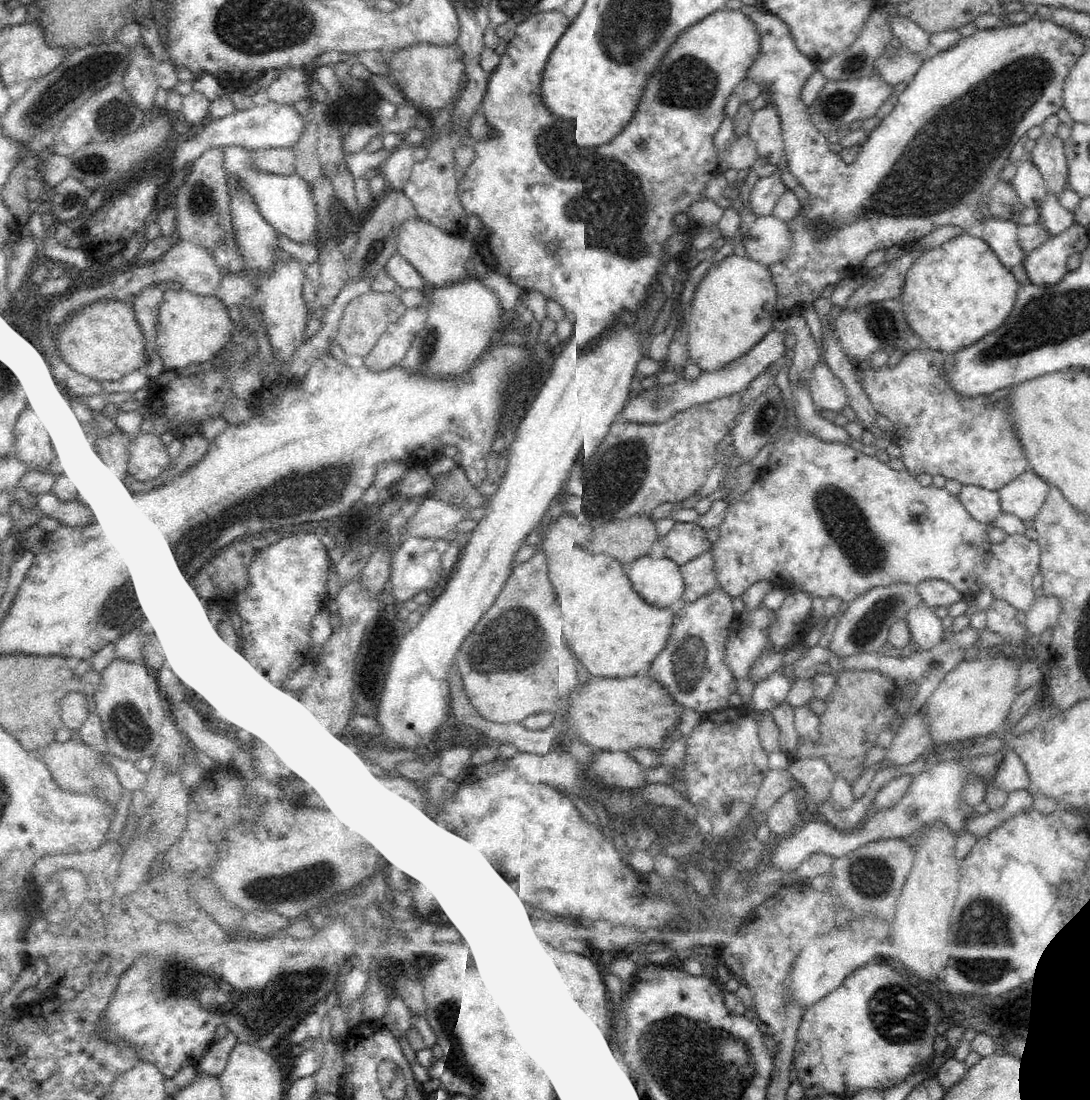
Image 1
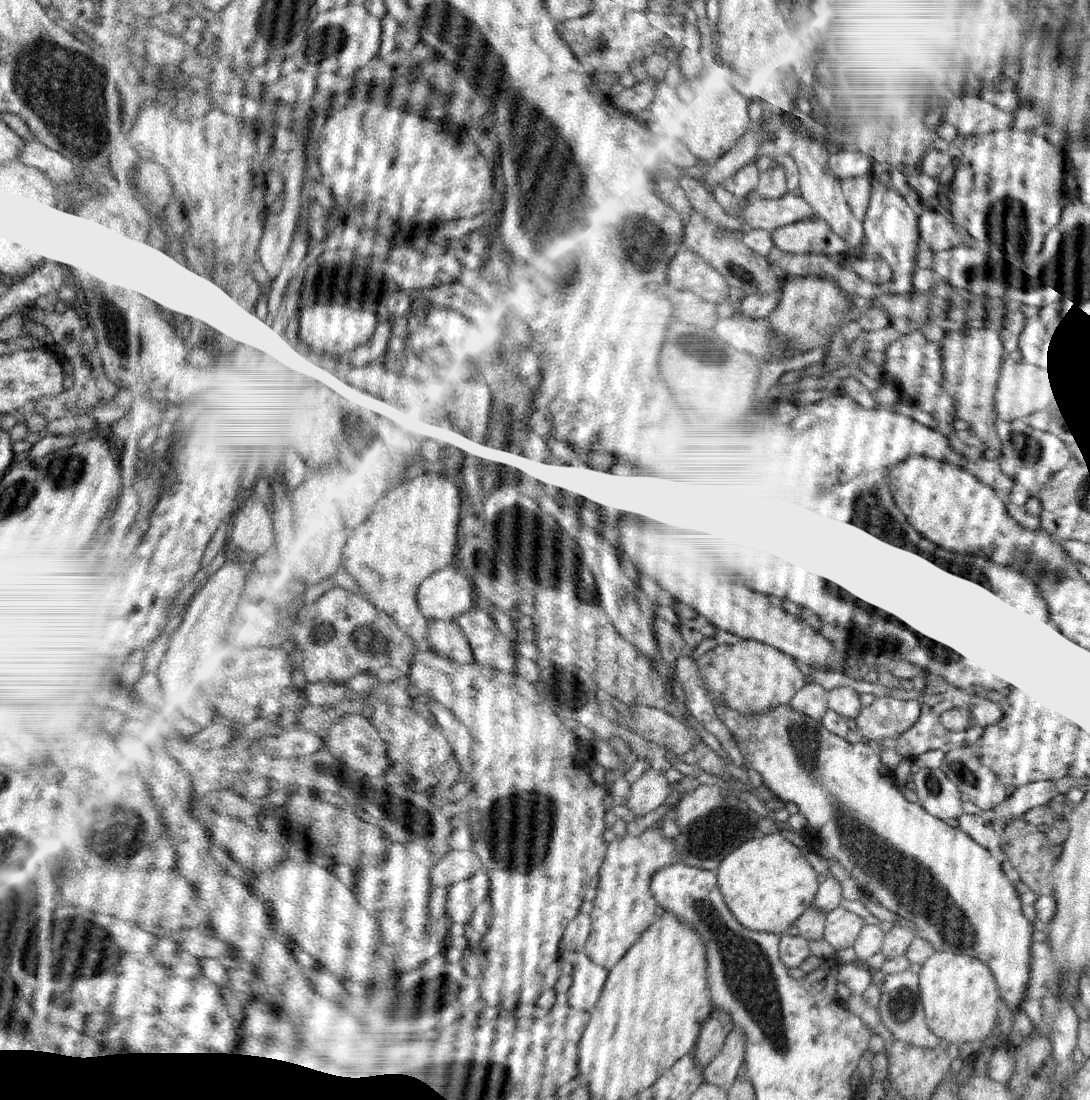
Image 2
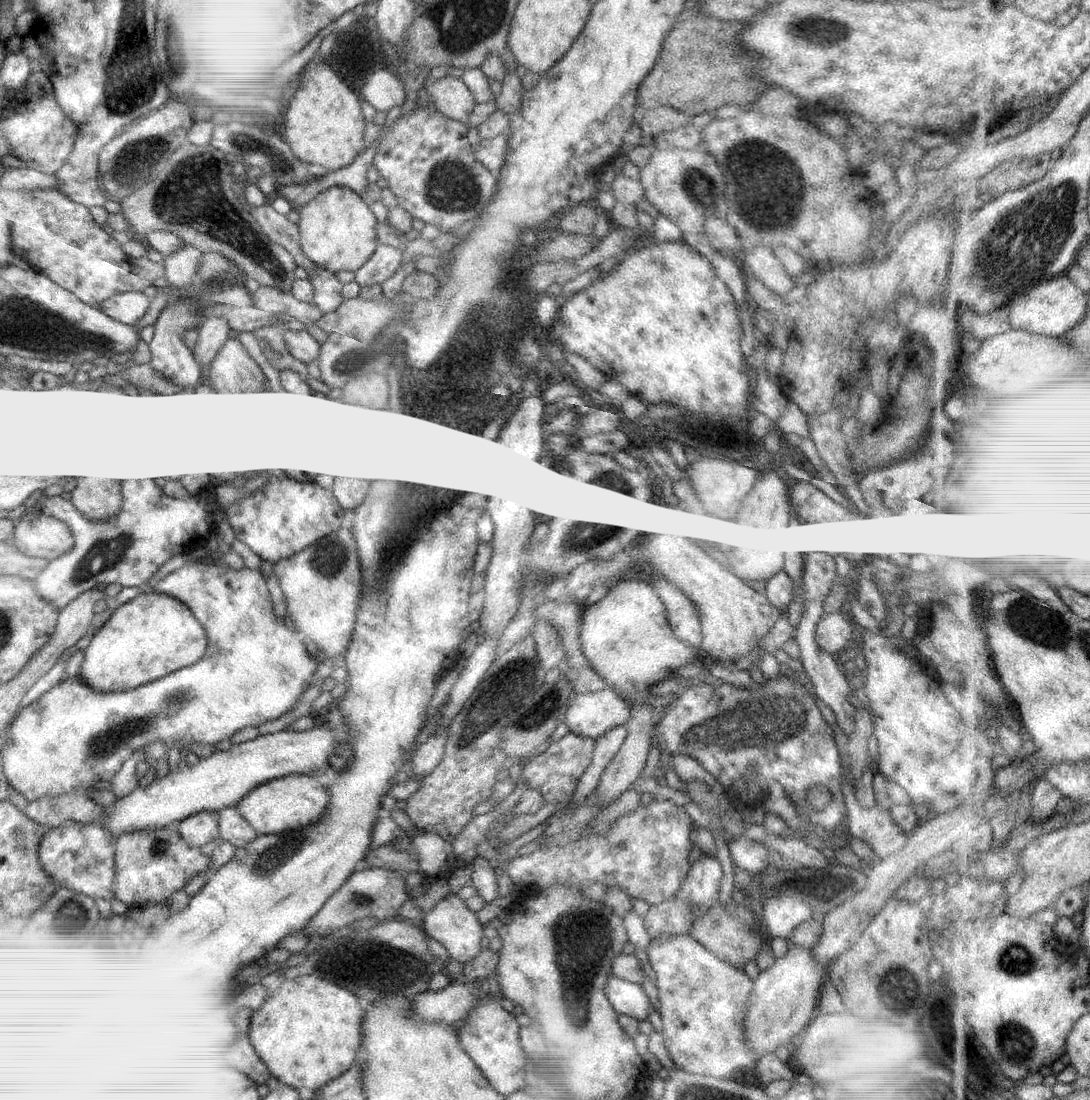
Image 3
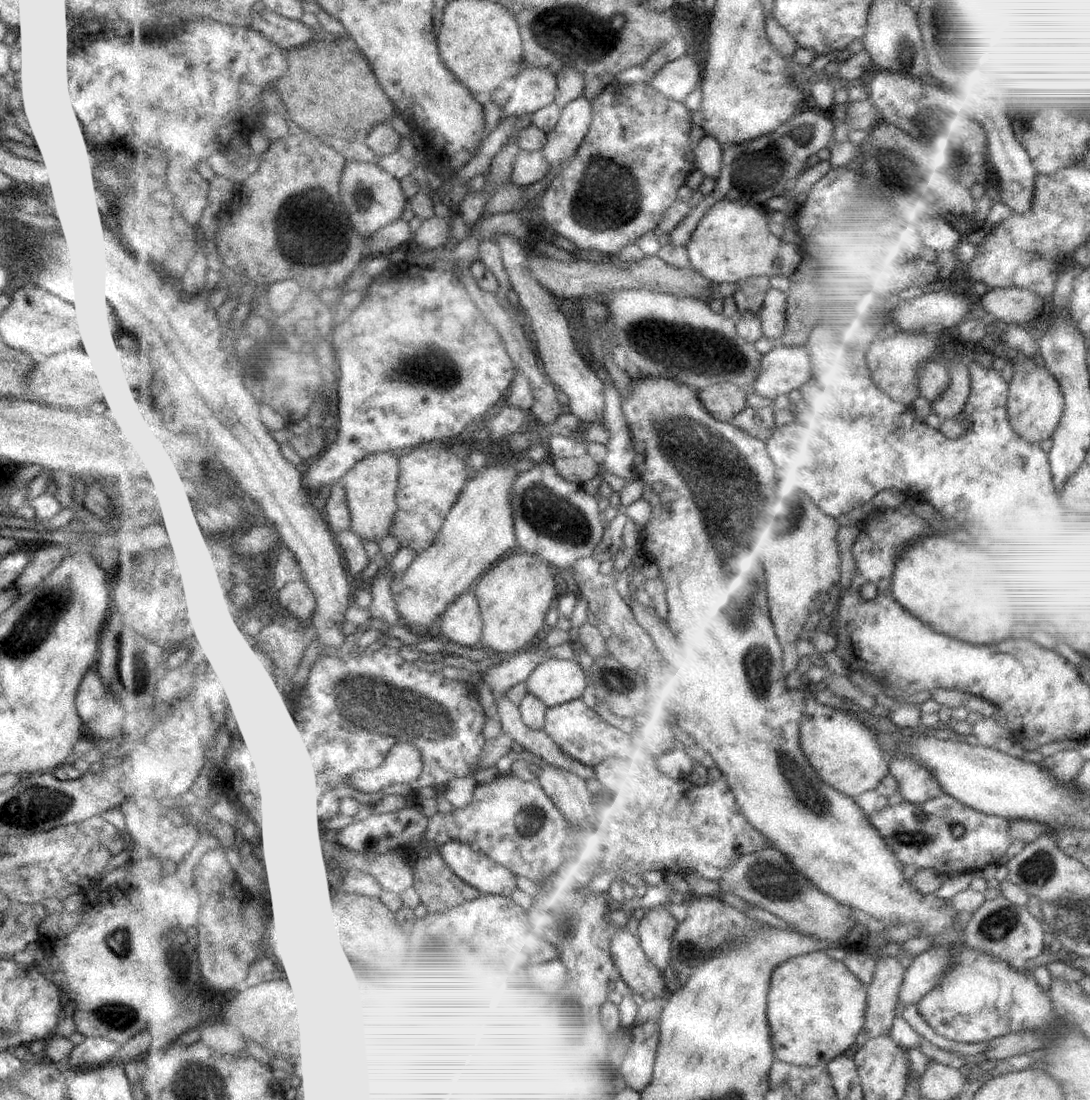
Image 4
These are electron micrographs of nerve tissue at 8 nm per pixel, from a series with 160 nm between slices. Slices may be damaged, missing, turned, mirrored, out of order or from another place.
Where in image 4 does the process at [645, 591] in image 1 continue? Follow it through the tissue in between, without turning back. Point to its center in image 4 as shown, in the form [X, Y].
[557, 682]

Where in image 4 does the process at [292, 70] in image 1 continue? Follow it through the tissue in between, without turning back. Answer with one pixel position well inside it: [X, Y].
[1018, 306]

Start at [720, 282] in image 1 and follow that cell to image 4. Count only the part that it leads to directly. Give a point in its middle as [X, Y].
[846, 752]

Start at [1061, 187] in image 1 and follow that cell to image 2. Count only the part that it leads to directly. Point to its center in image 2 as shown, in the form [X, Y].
[897, 942]

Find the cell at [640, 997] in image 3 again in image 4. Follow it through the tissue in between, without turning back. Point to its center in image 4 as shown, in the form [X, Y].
[551, 979]

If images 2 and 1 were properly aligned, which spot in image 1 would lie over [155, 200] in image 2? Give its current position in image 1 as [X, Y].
[264, 915]

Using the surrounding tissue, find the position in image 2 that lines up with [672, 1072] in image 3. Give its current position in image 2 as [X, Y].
[447, 968]

